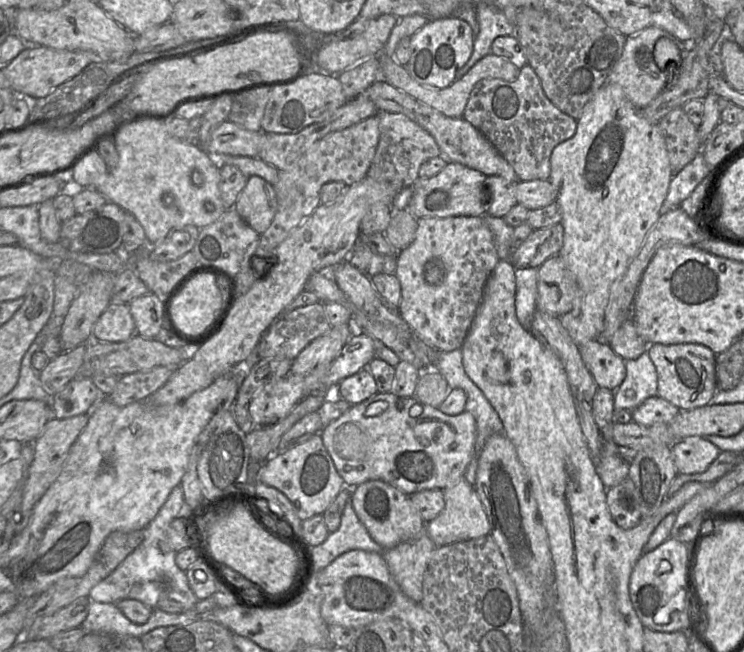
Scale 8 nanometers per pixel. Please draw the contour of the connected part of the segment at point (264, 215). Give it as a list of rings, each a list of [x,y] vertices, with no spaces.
[[[251,176],[233,209],[261,235],[271,225],[277,208],[278,200],[274,186],[259,176]]]

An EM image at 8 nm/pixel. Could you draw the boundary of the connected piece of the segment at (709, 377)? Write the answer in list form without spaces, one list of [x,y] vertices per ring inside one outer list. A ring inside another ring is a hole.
[[[683,343],[647,345],[647,353],[656,368],[657,396],[667,400],[680,410],[689,410],[710,403],[716,387],[716,355],[701,344]]]

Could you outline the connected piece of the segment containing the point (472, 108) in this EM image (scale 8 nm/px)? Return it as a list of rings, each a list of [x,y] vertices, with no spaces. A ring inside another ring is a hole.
[[[528,64],[520,69],[514,81],[498,78],[478,81],[470,93],[463,118],[499,151],[513,167],[519,181],[547,180],[553,149],[570,139],[577,130],[577,120],[550,102],[538,76]]]

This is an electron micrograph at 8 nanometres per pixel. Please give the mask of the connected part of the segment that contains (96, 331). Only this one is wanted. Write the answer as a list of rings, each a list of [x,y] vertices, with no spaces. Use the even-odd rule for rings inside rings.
[[[110,303],[94,325],[91,340],[125,342],[135,334],[129,304]]]

